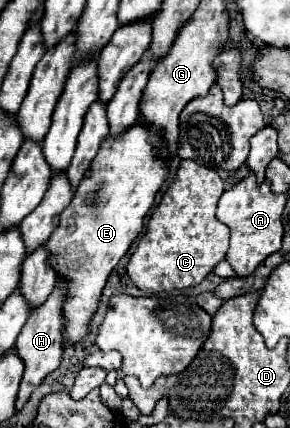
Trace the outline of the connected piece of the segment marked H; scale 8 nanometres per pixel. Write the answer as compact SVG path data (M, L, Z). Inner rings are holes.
M58 279L54 291L50 293L50 297L46 299L44 305L40 305L38 309L32 309L26 325L22 327L18 339L16 339L16 353L24 363L24 375L20 381L20 391L18 391L18 401L16 401L16 409L20 411L24 407L24 403L30 399L32 391L46 379L46 375L50 375L54 369L58 369L60 361L62 361L62 325L64 325L64 317L62 317L62 301L64 301L64 281Z

